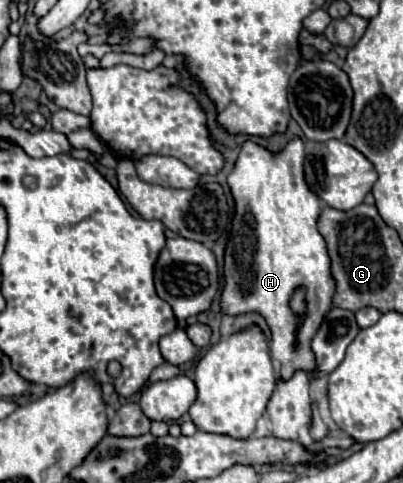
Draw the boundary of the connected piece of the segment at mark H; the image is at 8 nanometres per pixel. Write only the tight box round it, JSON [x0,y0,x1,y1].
[220,136,334,380]

